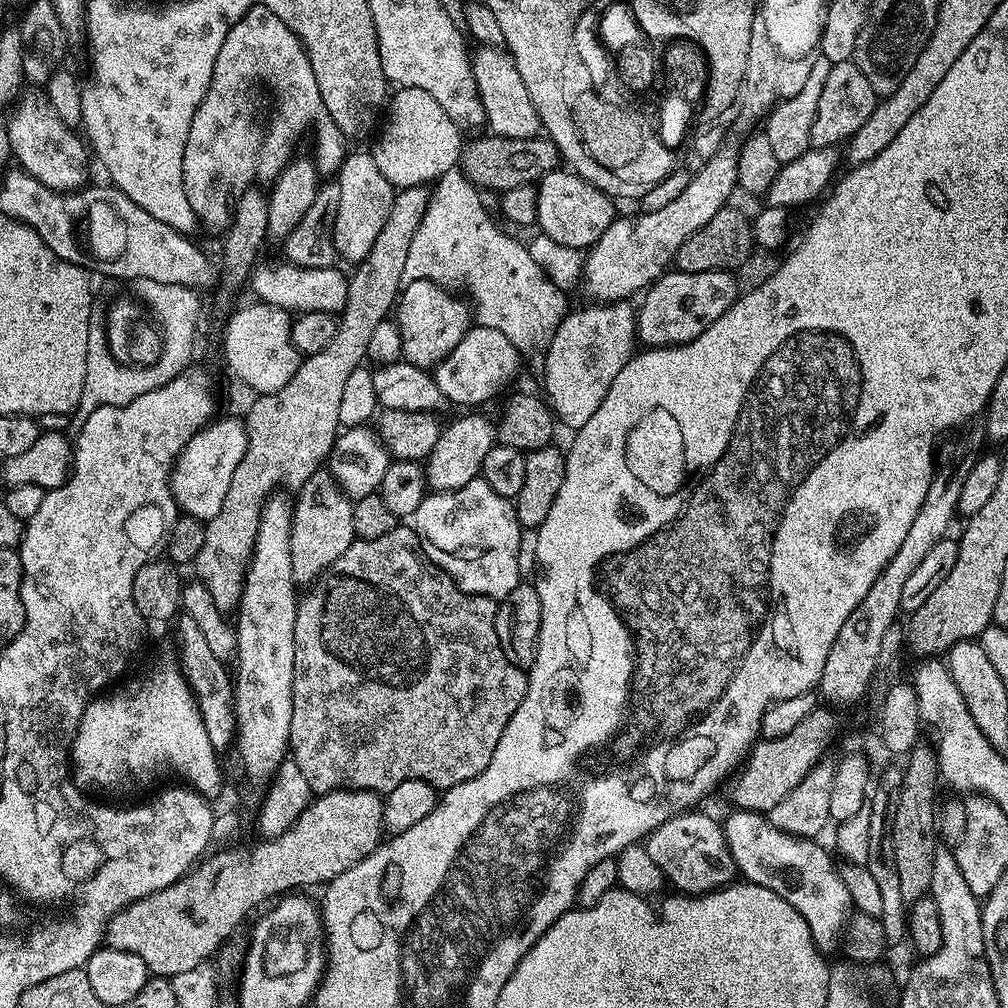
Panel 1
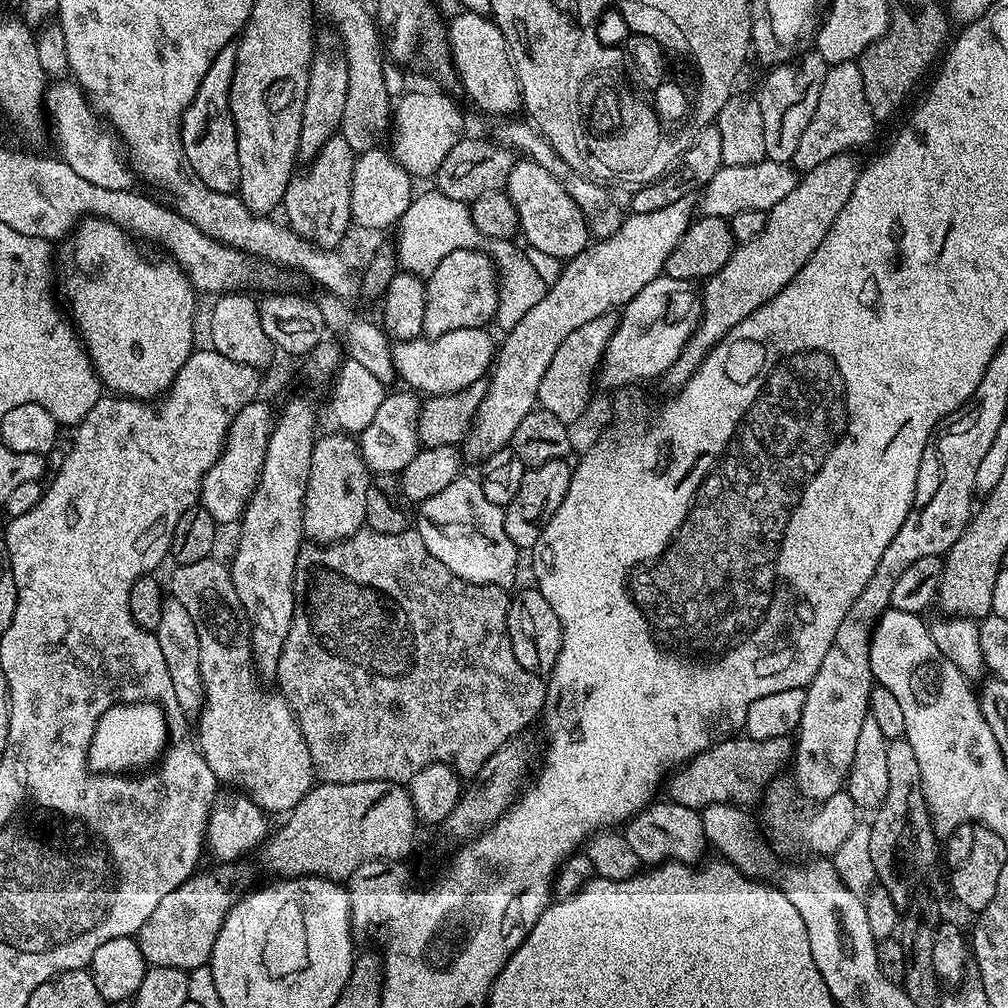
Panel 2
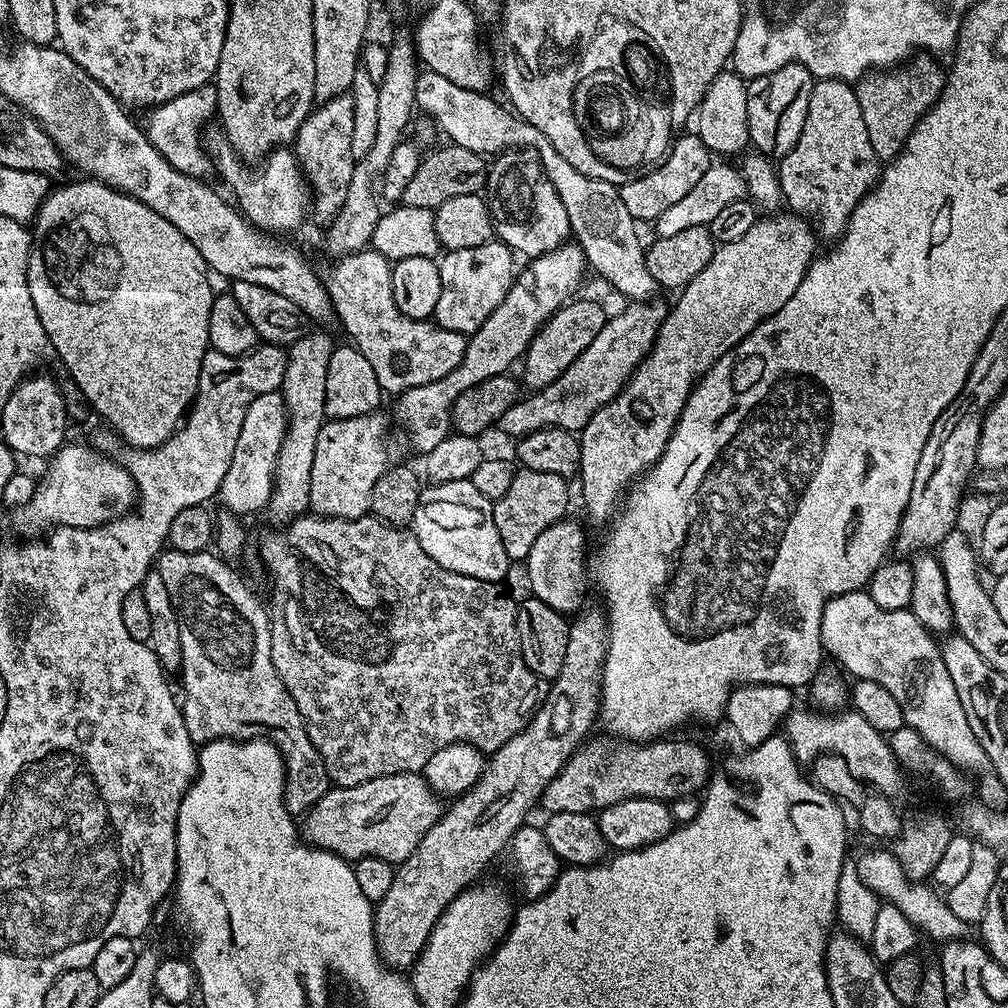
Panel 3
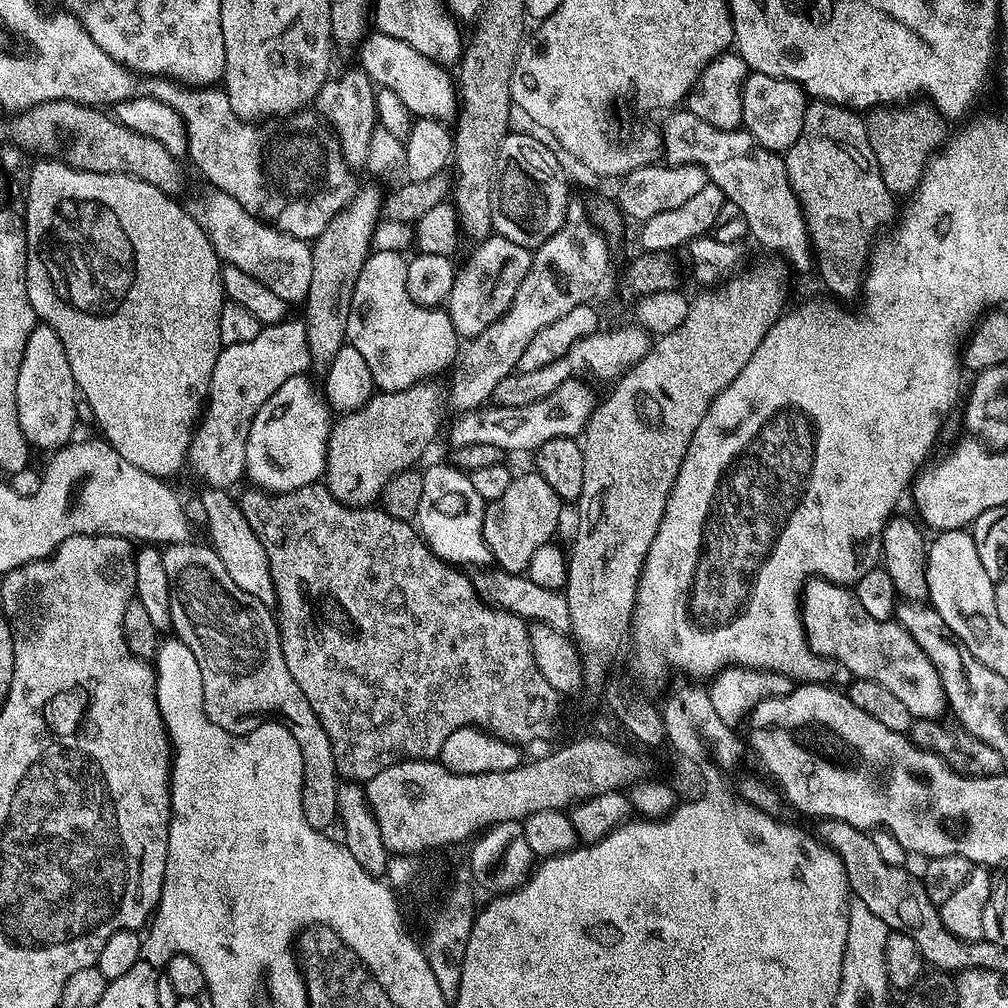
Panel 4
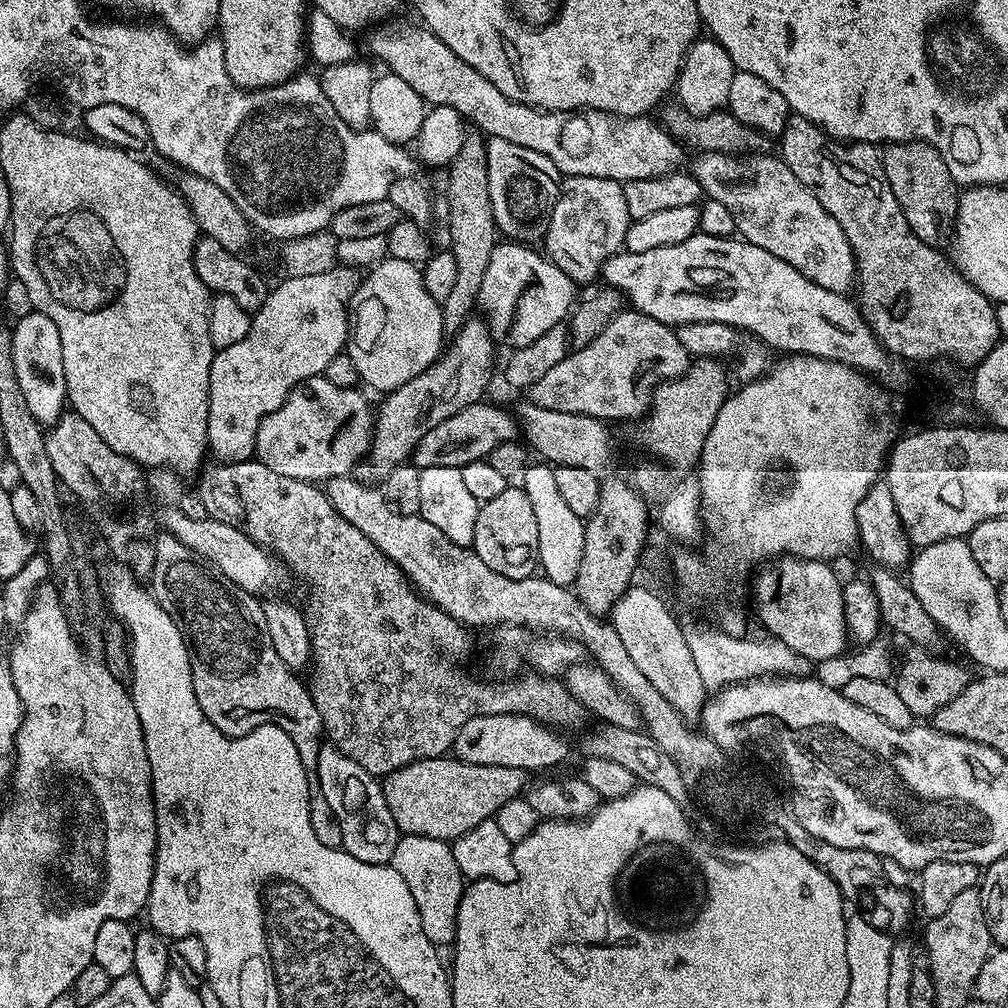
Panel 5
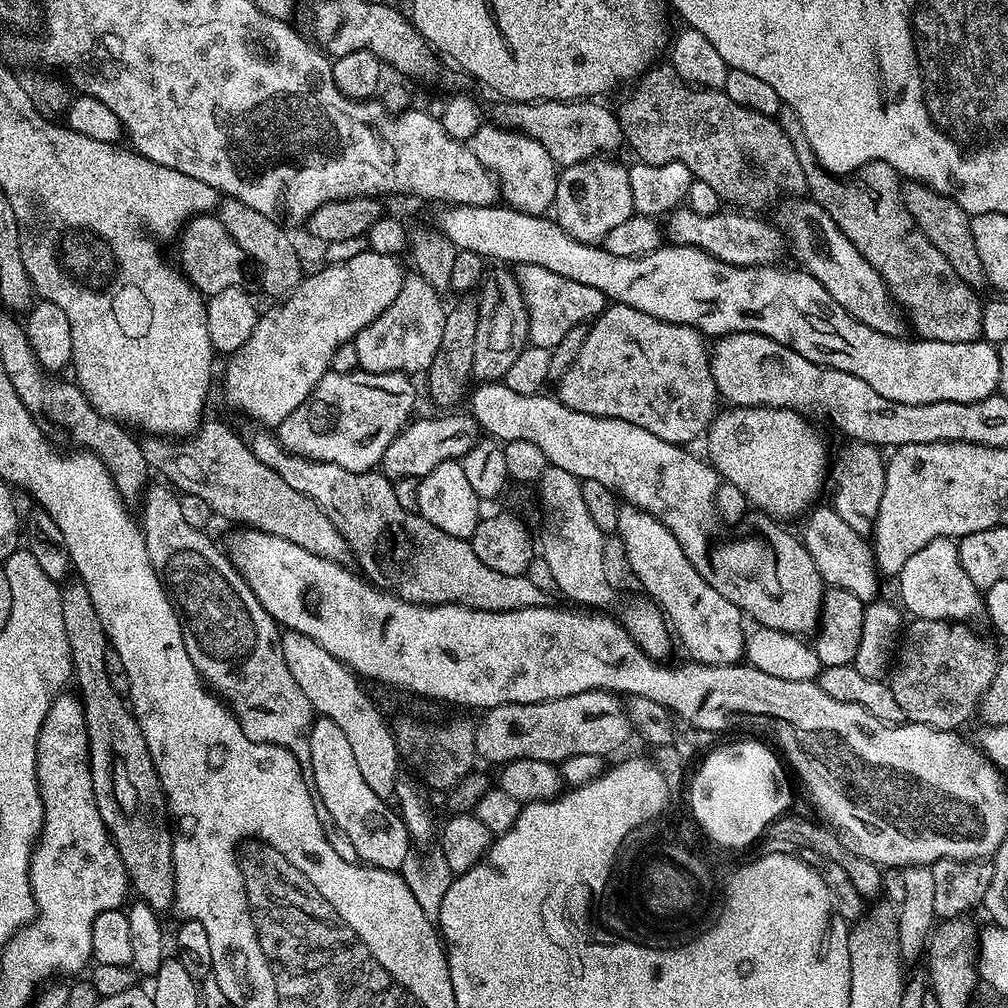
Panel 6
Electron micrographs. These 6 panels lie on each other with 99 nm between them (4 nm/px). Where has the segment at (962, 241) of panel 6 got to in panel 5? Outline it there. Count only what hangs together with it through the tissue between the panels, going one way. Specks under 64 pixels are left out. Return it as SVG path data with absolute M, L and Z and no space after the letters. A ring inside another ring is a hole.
M907 140L905 144L888 144L880 161L886 170L886 182L890 182L890 190L894 190L894 198L898 198L898 206L902 206L906 222L910 222L910 230L914 230L922 242L943 245L944 235L947 232L949 235L956 218L958 185L952 179L942 154L938 154L932 144Z

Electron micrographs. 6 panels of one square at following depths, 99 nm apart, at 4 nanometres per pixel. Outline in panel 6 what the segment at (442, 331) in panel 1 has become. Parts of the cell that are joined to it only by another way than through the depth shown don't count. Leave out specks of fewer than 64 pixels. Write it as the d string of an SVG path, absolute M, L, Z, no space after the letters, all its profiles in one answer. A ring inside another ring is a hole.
M522 264L515 269L515 274L528 311L528 343L531 347L551 350L570 330L587 325L606 307L602 290L594 286L582 286L582 282L574 282L570 278L562 278L562 274L546 270L546 266Z

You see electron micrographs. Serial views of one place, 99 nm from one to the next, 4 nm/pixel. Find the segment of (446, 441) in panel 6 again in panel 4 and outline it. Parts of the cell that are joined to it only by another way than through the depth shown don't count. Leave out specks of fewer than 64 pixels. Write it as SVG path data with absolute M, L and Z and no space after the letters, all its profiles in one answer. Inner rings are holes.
M580 378L567 380L554 394L538 402L532 402L530 406L517 408L485 406L457 415L457 420L453 422L452 429L448 432L451 447L457 449L462 446L498 446L504 454L508 452L532 454L537 448L550 442L550 438L579 437L587 426L594 407L592 392L584 383L585 381Z

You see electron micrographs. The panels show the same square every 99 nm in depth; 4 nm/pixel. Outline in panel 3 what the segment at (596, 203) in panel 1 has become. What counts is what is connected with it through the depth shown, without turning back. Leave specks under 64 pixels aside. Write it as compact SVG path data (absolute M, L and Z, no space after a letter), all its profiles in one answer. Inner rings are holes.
M528 150L501 152L491 161L487 191L490 195L492 227L500 243L507 244L513 253L535 258L560 248L569 239L572 227L562 206L560 190L546 178L544 167Z

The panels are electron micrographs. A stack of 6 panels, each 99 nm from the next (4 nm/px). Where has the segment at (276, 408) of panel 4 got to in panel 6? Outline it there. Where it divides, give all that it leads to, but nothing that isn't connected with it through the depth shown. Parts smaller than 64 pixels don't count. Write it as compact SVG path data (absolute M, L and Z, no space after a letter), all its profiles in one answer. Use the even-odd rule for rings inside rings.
M325 372L312 392L278 426L280 446L293 456L330 462L342 466L342 470L373 471L386 446L413 415L416 392L408 380L402 372Z

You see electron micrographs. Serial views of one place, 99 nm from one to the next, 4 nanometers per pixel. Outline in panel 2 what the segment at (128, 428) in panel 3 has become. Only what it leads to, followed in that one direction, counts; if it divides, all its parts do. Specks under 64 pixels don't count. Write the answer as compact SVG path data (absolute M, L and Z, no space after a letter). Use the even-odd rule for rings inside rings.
M85 218L59 241L58 268L64 271L67 311L80 339L84 341L84 349L88 351L101 385L109 393L152 402L167 393L178 370L182 370L194 351L192 335L196 332L198 293L187 274L176 264L147 260L135 246L133 237L114 222Z

